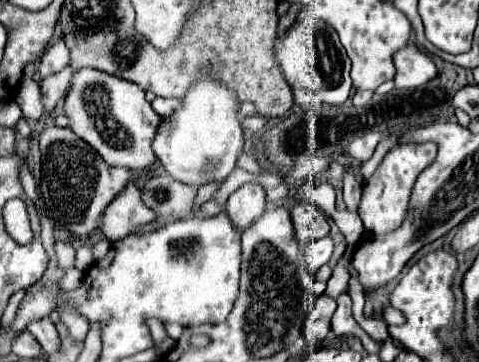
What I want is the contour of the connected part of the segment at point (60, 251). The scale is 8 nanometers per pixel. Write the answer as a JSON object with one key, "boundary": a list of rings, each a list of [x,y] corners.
{"boundary":[[[56,241],[54,249],[56,249],[56,257],[58,257],[58,263],[60,263],[60,267],[62,267],[62,269],[70,269],[70,267],[74,265],[74,255],[76,255],[74,247],[72,247],[70,243]]]}

